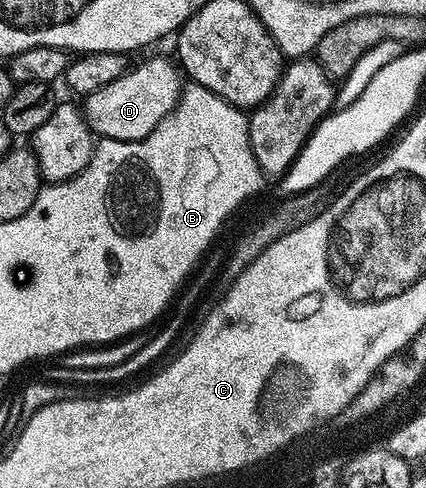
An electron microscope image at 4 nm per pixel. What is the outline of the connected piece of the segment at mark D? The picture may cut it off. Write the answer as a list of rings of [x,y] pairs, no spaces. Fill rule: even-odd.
[[[148,57],[141,65],[136,65],[133,69],[132,66],[125,68],[123,75],[114,79],[114,83],[106,83],[106,87],[87,94],[85,101],[88,102],[83,102],[82,109],[93,134],[100,139],[109,137],[119,141],[146,139],[146,135],[150,135],[150,131],[154,131],[154,127],[158,127],[158,123],[162,123],[162,119],[166,119],[166,115],[173,113],[180,104],[182,94],[180,77],[182,78],[182,73],[177,62],[175,60],[167,61],[164,57]]]

